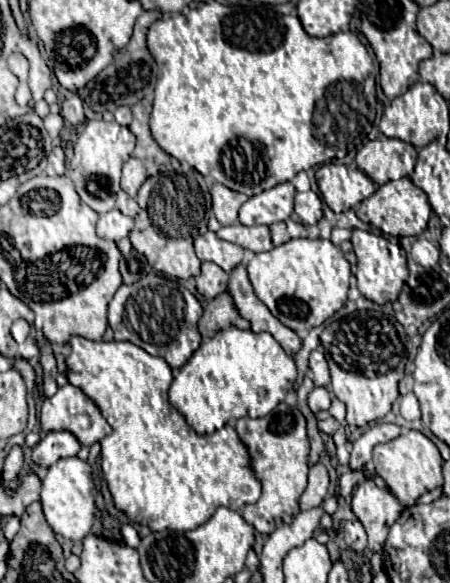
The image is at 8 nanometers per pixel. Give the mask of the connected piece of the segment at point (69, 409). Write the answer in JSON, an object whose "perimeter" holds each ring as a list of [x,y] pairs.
{"perimeter":[[[65,384],[51,398],[45,398],[43,408],[41,408],[41,428],[43,428],[43,432],[67,430],[67,432],[75,434],[77,440],[81,444],[85,444],[85,446],[91,446],[95,442],[99,442],[101,438],[105,438],[111,432],[111,426],[101,416],[101,412],[95,406],[95,402],[91,398],[87,398],[83,394],[83,390],[73,386],[73,384]]]}

